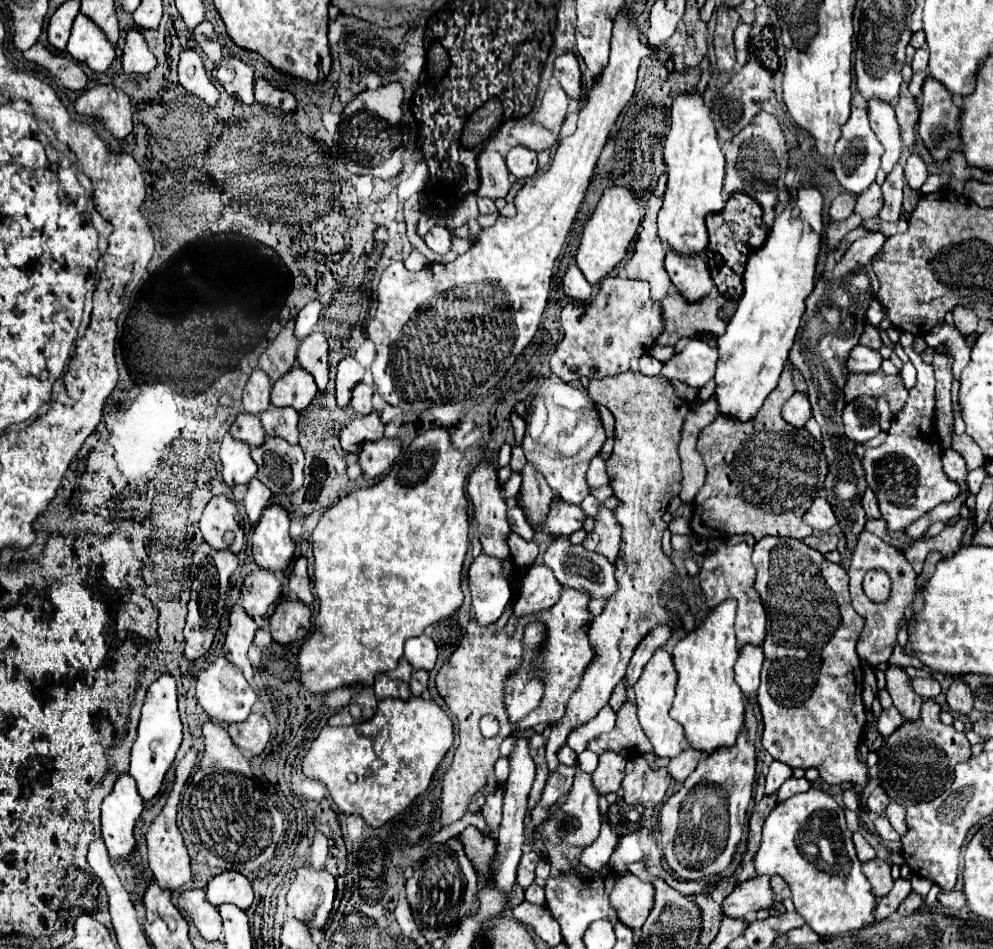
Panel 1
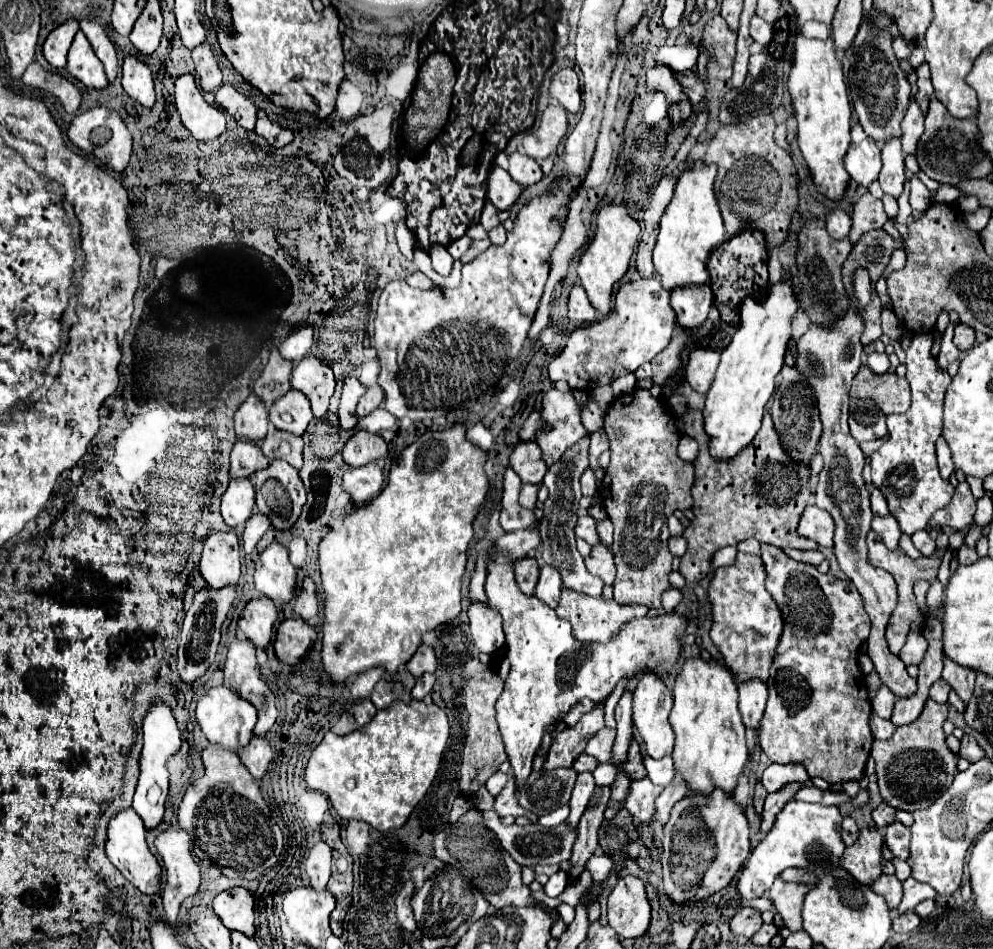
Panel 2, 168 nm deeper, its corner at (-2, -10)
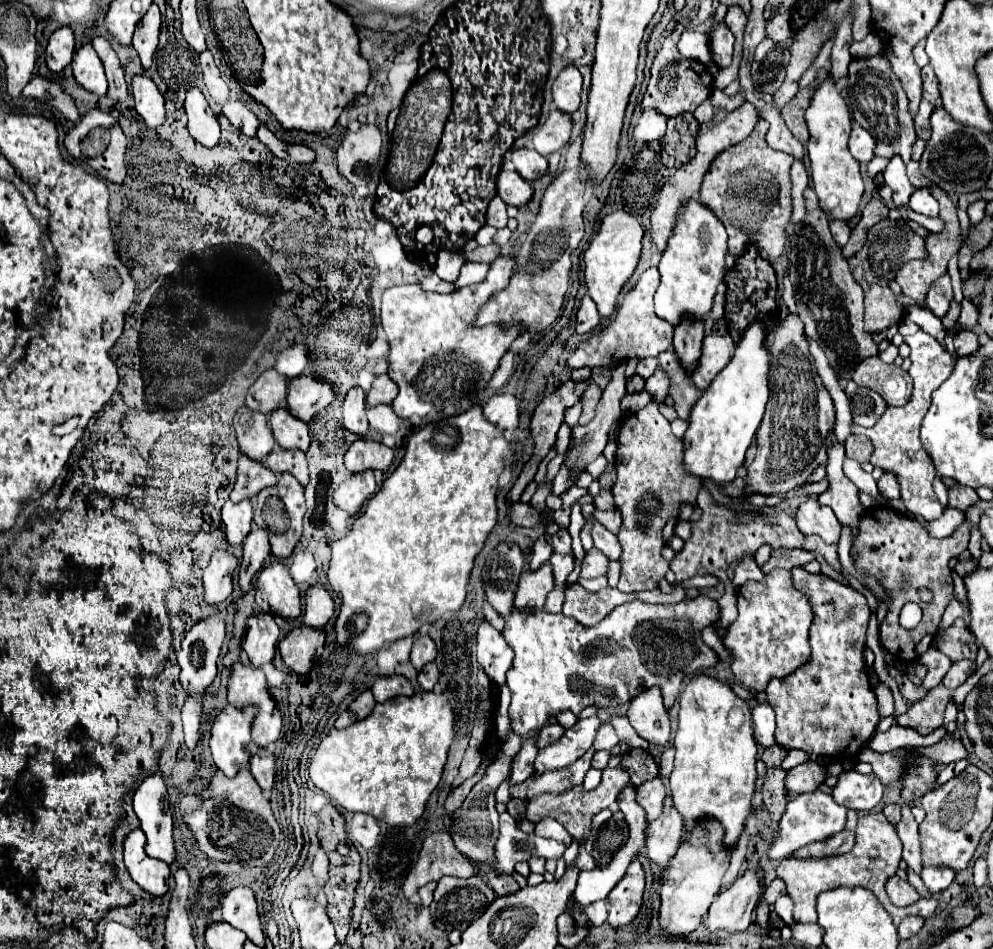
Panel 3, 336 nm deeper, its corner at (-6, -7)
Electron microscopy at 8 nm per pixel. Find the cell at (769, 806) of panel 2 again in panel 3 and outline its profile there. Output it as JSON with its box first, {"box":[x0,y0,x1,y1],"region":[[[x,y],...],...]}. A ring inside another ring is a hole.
{"box":[786,761,828,795],"region":[[[806,761],[788,771],[786,785],[788,785],[790,795],[810,793],[810,791],[816,791],[818,785],[822,785],[826,781],[826,777],[828,777],[828,773],[822,765],[818,765],[816,761]]]}

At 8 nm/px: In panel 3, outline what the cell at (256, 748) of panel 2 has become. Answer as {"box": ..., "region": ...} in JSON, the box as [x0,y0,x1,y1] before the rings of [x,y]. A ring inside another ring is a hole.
{"box":[250,749,276,791],"region":[[[258,749],[258,753],[252,755],[250,759],[250,773],[254,775],[262,791],[270,791],[274,785],[274,773],[276,773],[274,755],[268,749]]]}

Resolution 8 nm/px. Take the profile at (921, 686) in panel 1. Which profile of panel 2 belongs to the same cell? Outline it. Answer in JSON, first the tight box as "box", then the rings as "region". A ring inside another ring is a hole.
{"box":[930,680,950,702],"region":[[[940,680],[938,684],[934,684],[934,686],[930,688],[930,698],[936,700],[936,702],[946,702],[948,690],[950,690],[950,686],[948,686],[944,680]]]}

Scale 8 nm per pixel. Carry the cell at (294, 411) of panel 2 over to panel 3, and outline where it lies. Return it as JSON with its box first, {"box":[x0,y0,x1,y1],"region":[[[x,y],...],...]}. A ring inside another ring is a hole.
{"box":[270,407,310,451],"region":[[[280,407],[278,411],[274,411],[274,415],[270,415],[270,427],[272,427],[272,435],[274,435],[276,443],[282,449],[308,451],[308,445],[310,445],[308,425],[294,419],[286,411],[286,407]]]}

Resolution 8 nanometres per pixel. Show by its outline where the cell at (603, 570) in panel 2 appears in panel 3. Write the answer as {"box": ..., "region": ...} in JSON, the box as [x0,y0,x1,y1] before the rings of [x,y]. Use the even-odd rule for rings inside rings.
{"box":[580,547,608,579],"region":[[[592,547],[586,557],[582,559],[582,565],[580,565],[580,577],[582,579],[594,579],[594,577],[600,577],[600,575],[606,575],[608,571],[608,557],[598,551],[596,547]]]}

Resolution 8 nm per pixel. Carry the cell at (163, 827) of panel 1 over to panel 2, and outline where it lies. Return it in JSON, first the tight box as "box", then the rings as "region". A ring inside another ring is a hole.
{"box":[154,828,200,924],"region":[[[180,828],[160,832],[154,846],[166,866],[166,886],[162,890],[164,912],[168,922],[176,924],[182,900],[194,896],[200,888],[200,868],[190,852],[190,836]]]}

